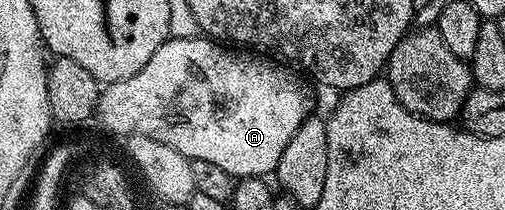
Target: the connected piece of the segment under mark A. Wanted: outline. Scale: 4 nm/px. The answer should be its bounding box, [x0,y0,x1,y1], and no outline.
[97,35,309,178]

